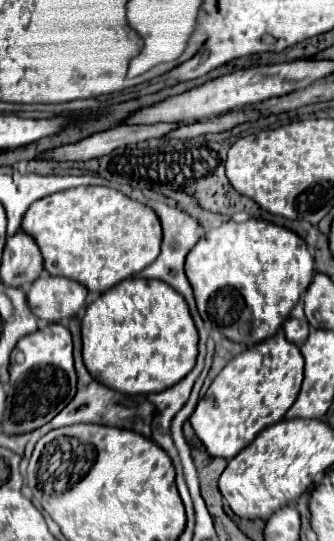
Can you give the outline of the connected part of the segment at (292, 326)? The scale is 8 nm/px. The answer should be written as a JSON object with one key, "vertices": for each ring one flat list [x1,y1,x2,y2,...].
{"vertices":[[294,317,286,319,286,323,284,323,284,335,286,335,286,339,292,341,294,345,300,347,300,345,304,343,304,339,308,337,308,333,310,333,308,321,298,321,298,319,294,319]]}

